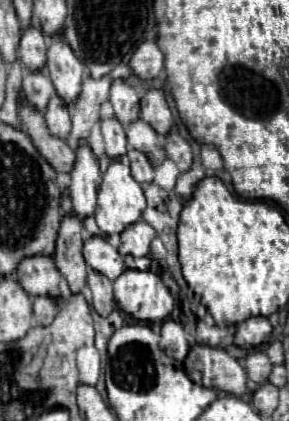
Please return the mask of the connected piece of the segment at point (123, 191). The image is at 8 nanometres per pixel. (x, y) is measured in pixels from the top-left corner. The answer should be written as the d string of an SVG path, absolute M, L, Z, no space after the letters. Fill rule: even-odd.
M115 160L107 172L103 174L103 182L99 188L99 196L97 196L97 210L95 210L95 220L97 226L103 234L113 236L113 234L121 234L127 226L135 224L137 220L141 220L141 214L145 210L145 196L143 190L139 186L139 182L133 180L131 170L125 162Z

